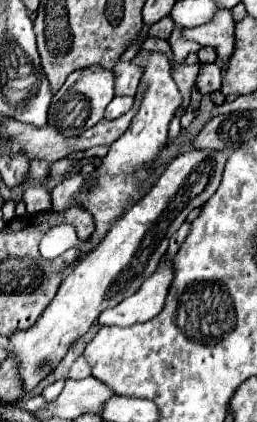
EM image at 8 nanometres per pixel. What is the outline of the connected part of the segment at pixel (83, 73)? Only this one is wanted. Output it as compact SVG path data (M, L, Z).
M93 65L93 67L73 71L63 83L63 87L53 95L53 101L49 107L49 123L53 123L53 127L61 131L61 135L65 137L81 135L103 117L105 107L113 99L113 87L115 87L113 69L103 69L99 65Z

